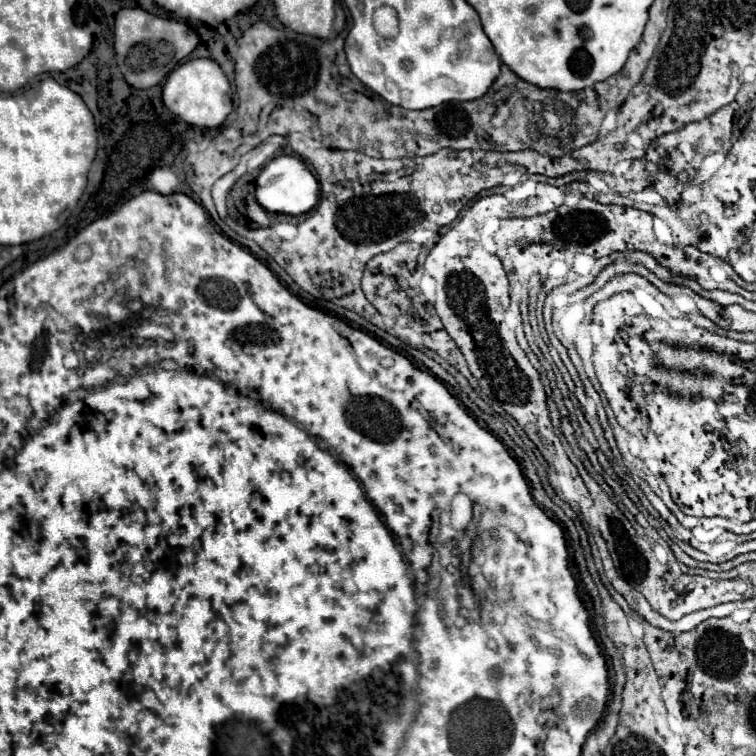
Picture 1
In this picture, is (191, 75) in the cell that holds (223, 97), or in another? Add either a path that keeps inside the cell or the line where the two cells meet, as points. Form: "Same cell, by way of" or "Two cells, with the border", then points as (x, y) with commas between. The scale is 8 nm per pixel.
Same cell, by way of (202, 95)

